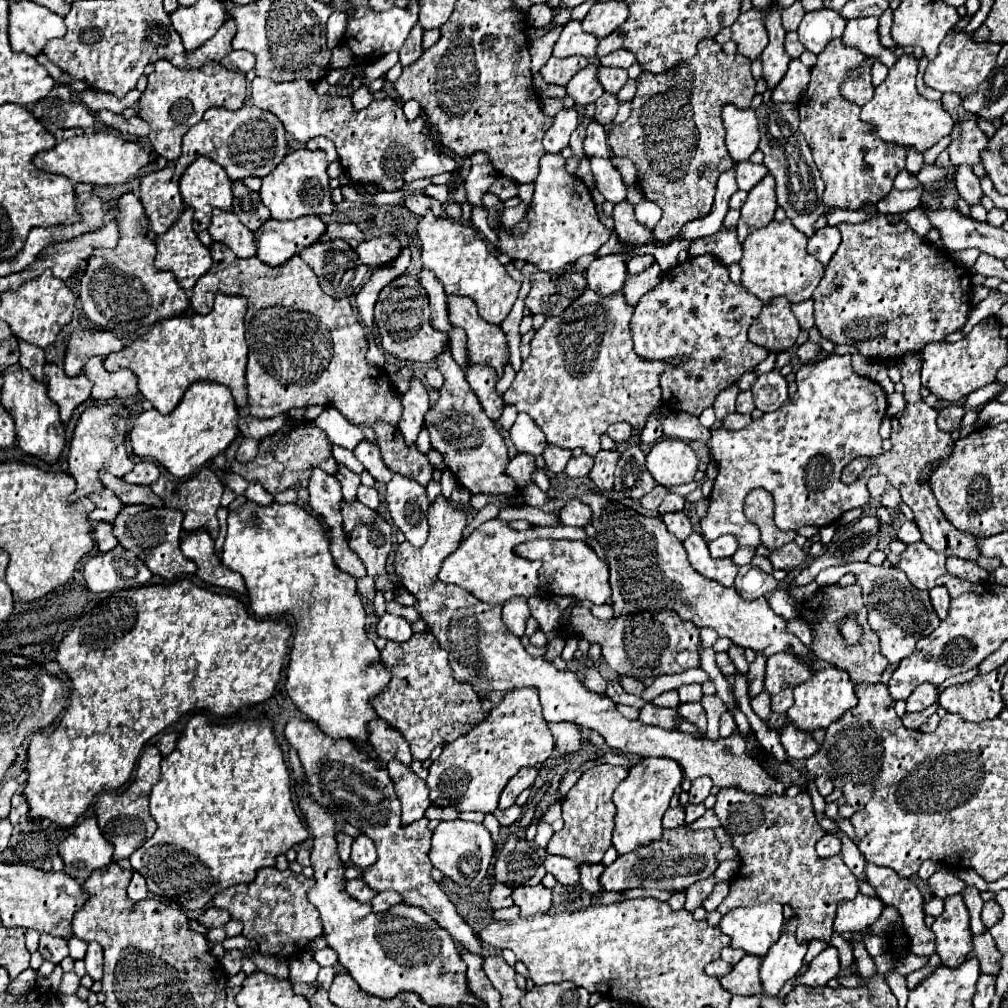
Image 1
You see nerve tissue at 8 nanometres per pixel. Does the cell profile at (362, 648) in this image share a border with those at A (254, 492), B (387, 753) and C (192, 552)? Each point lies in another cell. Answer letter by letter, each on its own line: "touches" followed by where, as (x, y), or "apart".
A: touches (259, 504)
B: touches (366, 728)
C: touches (234, 571)

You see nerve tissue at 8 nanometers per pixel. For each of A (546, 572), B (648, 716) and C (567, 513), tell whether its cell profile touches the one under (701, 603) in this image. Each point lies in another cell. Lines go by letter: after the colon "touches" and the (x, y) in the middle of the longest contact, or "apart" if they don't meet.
A: touches (609, 582)
B: apart
C: touches (587, 505)

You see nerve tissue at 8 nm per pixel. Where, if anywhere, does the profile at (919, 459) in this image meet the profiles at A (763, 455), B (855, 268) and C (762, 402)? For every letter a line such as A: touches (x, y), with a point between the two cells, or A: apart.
A: touches (862, 471)
B: touches (907, 352)
C: apart

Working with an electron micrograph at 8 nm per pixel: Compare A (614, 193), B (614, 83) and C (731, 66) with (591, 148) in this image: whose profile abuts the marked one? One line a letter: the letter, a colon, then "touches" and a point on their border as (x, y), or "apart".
A: touches (599, 156)
B: apart
C: touches (606, 142)

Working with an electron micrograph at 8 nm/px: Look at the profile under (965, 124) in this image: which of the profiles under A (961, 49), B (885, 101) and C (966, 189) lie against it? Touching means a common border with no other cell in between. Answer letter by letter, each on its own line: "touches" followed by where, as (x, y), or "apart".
A: touches (954, 92)
B: touches (950, 115)
C: touches (964, 164)

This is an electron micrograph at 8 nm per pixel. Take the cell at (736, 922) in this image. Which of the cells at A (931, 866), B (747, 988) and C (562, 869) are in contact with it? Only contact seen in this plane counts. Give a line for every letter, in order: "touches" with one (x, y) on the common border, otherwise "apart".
A: apart
B: touches (753, 955)
C: apart

